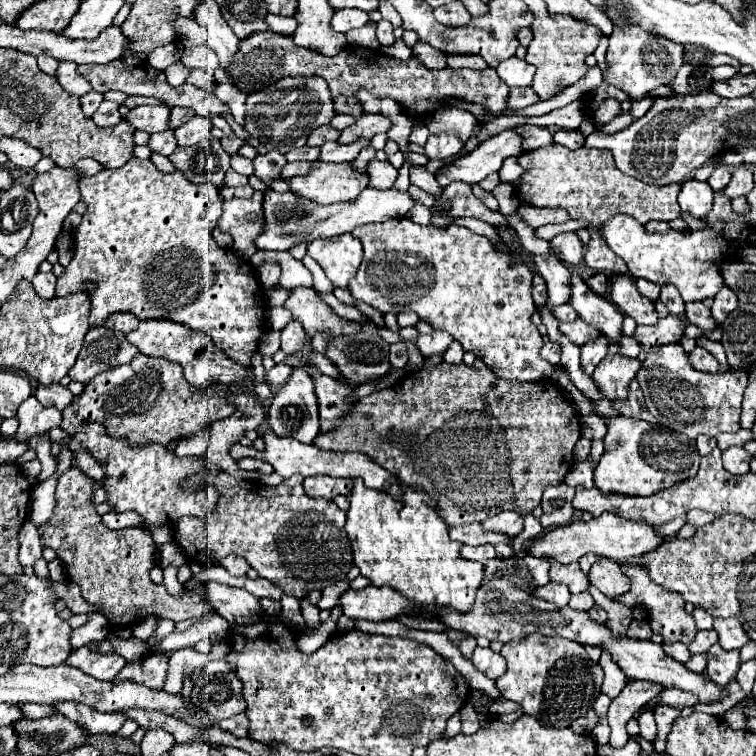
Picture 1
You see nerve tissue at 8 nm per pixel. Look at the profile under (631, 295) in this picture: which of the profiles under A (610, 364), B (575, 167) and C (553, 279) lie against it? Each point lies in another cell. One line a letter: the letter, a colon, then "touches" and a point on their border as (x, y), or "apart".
A: apart
B: touches (620, 273)
C: apart

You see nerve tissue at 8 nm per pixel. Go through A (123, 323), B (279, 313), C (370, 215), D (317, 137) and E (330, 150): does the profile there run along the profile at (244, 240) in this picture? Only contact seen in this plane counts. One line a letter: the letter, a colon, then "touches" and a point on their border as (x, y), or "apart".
A: apart
B: apart
C: touches (264, 222)
D: apart
E: apart

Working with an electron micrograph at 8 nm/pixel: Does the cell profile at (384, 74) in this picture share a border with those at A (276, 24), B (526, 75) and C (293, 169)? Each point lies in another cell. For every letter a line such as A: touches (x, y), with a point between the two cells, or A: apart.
A: touches (278, 32)
B: touches (500, 79)
C: apart

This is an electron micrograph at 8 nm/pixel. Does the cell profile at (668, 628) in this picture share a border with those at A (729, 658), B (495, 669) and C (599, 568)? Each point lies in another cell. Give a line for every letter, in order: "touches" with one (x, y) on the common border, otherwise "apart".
A: apart
B: apart
C: touches (629, 580)

